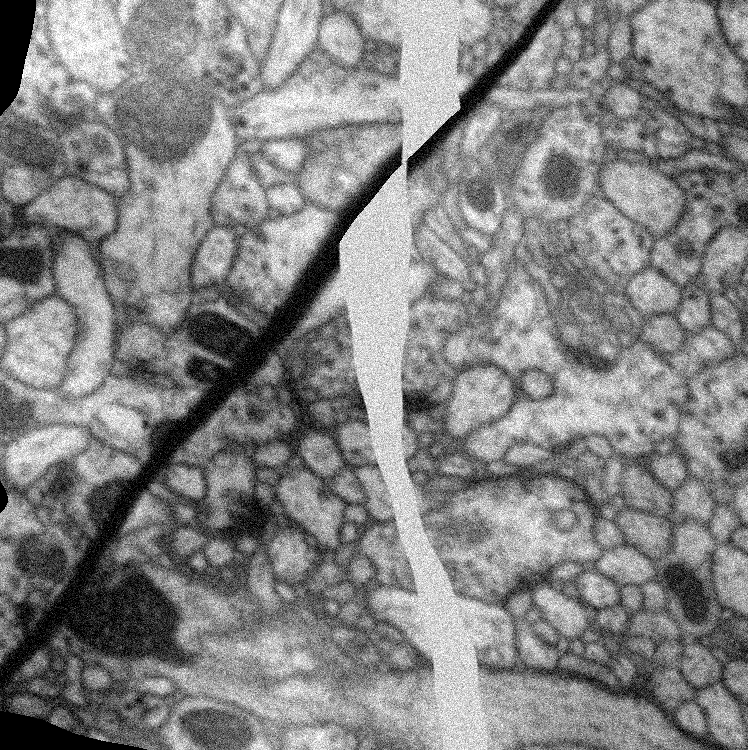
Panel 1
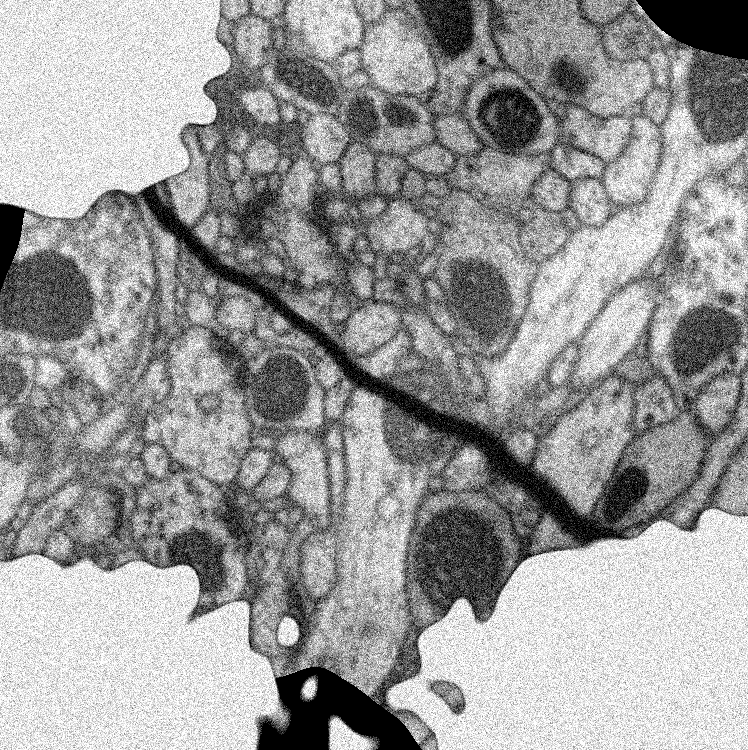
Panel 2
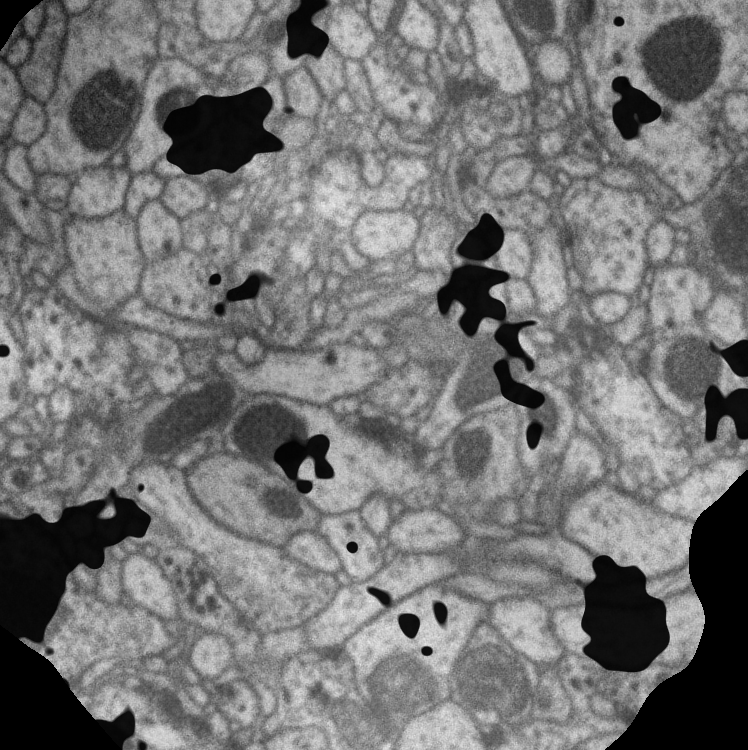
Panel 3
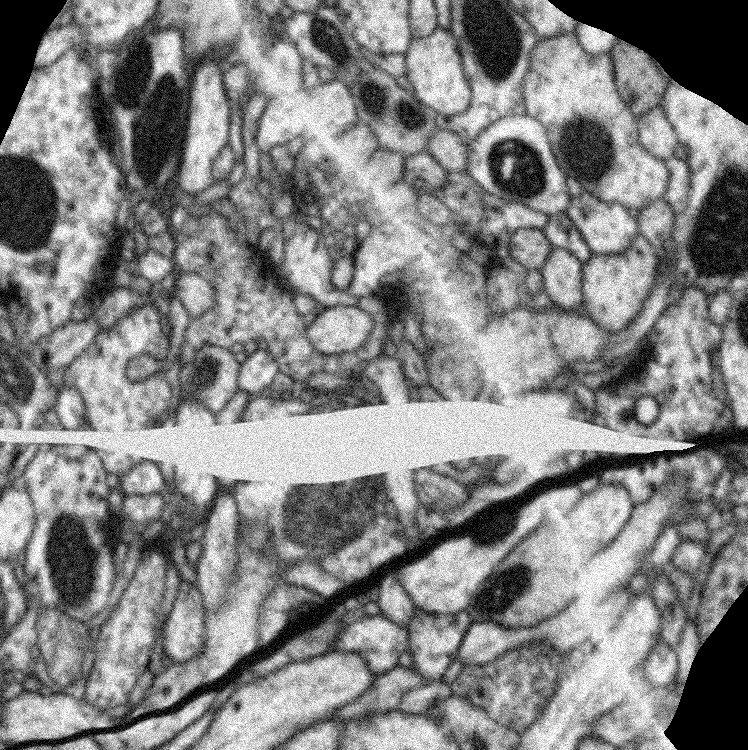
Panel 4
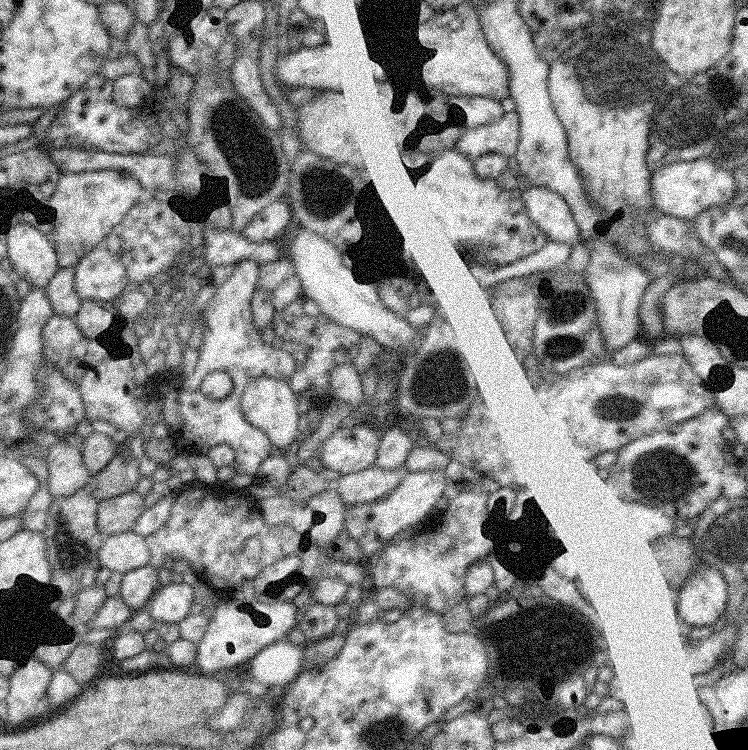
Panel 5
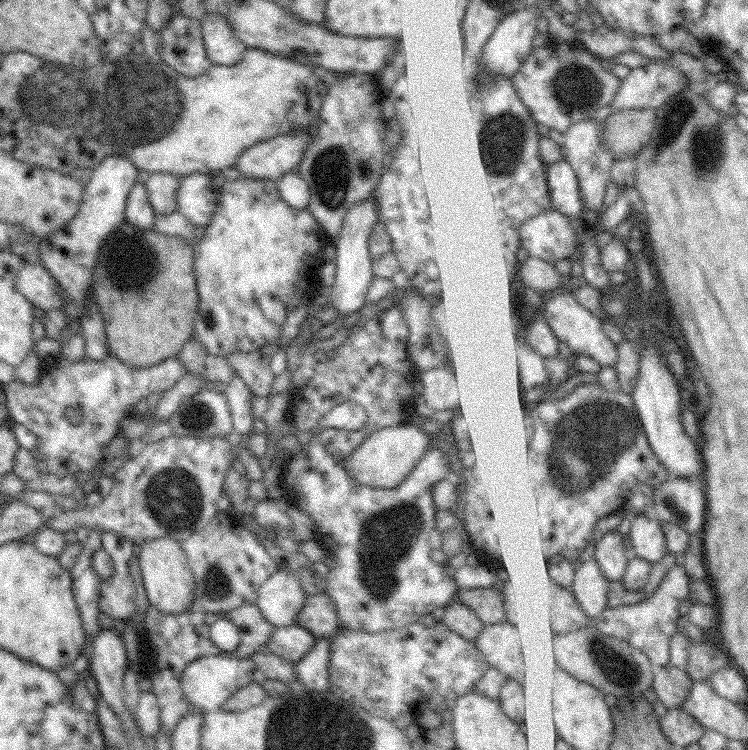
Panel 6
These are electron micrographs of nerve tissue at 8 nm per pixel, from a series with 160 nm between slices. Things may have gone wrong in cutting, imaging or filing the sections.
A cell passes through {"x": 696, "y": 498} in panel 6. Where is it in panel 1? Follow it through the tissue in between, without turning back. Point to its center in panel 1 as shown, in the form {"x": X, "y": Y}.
{"x": 531, "y": 650}

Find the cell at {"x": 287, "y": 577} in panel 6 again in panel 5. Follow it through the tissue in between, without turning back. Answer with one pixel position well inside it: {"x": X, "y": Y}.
{"x": 100, "y": 276}

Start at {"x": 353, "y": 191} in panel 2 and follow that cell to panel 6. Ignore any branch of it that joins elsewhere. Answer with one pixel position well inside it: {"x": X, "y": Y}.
{"x": 556, "y": 606}

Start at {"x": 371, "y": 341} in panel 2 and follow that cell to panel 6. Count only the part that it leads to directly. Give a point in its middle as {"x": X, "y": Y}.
{"x": 385, "y": 458}

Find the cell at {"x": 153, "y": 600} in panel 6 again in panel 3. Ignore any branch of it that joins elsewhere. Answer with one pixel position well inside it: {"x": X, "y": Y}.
{"x": 108, "y": 263}

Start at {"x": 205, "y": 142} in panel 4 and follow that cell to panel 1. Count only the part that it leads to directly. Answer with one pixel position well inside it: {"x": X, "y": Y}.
{"x": 481, "y": 630}

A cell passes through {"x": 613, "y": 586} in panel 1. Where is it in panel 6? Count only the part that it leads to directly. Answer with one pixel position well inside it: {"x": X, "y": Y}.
{"x": 609, "y": 552}

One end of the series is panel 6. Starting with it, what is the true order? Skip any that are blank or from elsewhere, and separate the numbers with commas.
6, 1, 5, 3, 4, 2

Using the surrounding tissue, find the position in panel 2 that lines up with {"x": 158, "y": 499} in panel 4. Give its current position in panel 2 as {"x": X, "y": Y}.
{"x": 272, "y": 481}

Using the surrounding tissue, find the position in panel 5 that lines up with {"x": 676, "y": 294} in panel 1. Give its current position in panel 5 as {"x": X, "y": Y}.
{"x": 80, "y": 285}

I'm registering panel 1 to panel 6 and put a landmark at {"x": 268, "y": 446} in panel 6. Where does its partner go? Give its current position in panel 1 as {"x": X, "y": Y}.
{"x": 491, "y": 272}

